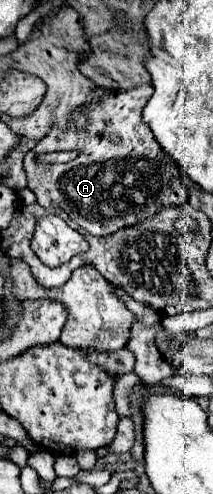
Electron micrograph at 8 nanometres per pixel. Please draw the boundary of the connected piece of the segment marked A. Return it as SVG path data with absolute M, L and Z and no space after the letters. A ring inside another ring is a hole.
M139 85L129 91L109 91L101 101L91 105L89 125L85 133L87 137L77 135L73 131L65 131L65 133L59 129L49 131L47 137L35 149L31 149L31 153L27 153L27 159L25 159L27 187L37 195L37 203L41 207L61 207L77 225L81 225L91 235L109 235L109 233L115 233L117 229L131 227L143 221L143 217L145 219L151 217L161 207L187 203L189 195L187 195L187 189L183 187L179 165L159 147L151 129L143 123L141 113L151 95L153 95L151 85ZM55 149L79 149L81 155L71 163L39 165L39 161L35 161L39 153L51 153Z

